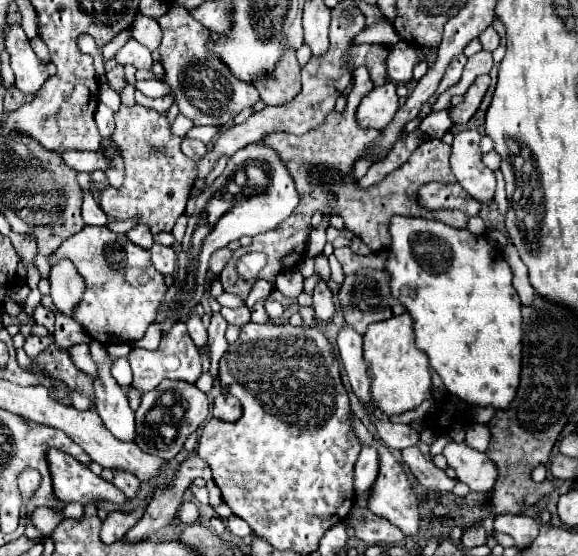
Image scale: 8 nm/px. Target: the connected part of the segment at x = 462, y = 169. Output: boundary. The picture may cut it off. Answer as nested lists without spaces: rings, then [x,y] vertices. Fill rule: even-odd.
[[[460,131],[454,135],[450,167],[458,183],[478,201],[488,203],[494,199],[496,179],[494,173],[482,163],[480,153],[480,133],[478,131]]]

